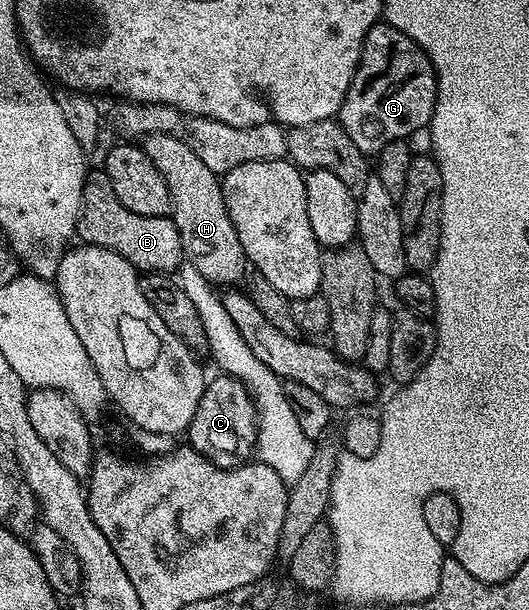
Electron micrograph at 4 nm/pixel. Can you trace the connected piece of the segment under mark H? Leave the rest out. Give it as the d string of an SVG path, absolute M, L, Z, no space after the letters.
M158 132L146 137L141 147L167 183L171 195L169 215L177 226L186 263L197 266L197 270L201 270L203 277L212 286L234 285L231 284L234 280L248 275L249 265L241 246L241 238L237 238L237 230L233 230L233 222L227 213L220 177L209 170L209 166L205 166L205 162L201 162L193 150L189 150L182 135L175 135L171 132Z

